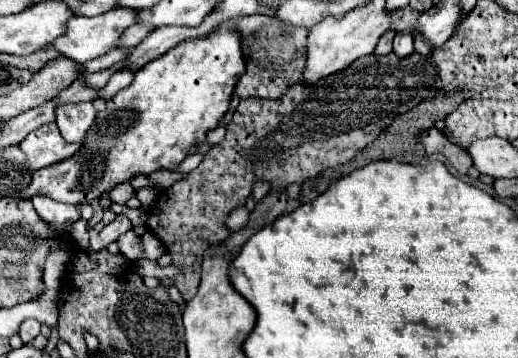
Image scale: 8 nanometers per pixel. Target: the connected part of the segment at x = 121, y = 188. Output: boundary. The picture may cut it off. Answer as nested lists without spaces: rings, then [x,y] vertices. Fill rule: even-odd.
[[[122,183],[122,185],[116,185],[112,191],[108,191],[108,197],[116,203],[126,203],[130,197],[134,195],[134,189],[130,187],[130,183]]]

